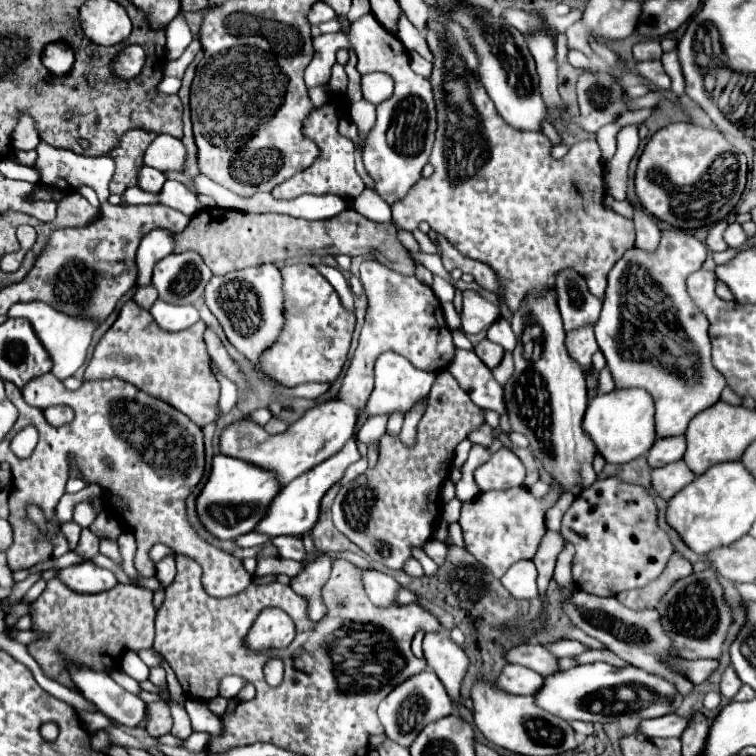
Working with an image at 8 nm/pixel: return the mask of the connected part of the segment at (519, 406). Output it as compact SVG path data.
M550 290L542 298L526 298L522 310L514 314L512 330L518 336L514 350L516 370L504 388L504 400L512 430L524 434L530 440L532 454L548 474L566 492L578 496L596 480L596 472L592 470L596 450L592 438L582 430L582 418L588 406L586 380L564 346L566 332L556 300L556 292Z

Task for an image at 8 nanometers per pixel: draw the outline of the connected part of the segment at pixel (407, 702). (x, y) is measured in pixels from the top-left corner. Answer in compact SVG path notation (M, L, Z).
M422 670L420 674L410 676L406 682L396 686L378 706L378 716L384 726L384 732L390 740L398 742L400 746L410 746L414 738L422 732L422 728L430 722L436 722L452 712L452 702L442 686L442 682L436 678L432 670Z

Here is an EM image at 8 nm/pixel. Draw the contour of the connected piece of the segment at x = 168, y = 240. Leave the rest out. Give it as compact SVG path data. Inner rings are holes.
M152 230L148 232L138 248L136 264L138 264L138 286L150 284L152 268L158 260L174 252L174 232L172 230Z

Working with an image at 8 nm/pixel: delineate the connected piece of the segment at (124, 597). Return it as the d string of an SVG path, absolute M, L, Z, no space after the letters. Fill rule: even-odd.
M50 580L44 594L32 604L32 626L34 630L48 632L50 636L28 646L30 656L42 666L48 678L58 678L64 672L62 658L74 658L92 670L110 672L120 660L122 652L140 648L152 648L154 642L154 604L152 590L138 588L134 584L118 584L112 590L98 594L78 594L64 586L64 582Z

